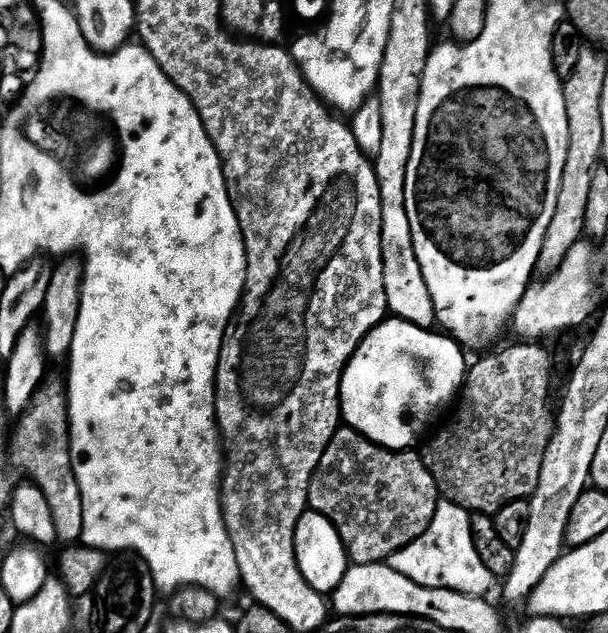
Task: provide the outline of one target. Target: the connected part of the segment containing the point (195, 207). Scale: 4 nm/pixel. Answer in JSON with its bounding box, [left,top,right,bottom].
[26,45,246,597]

